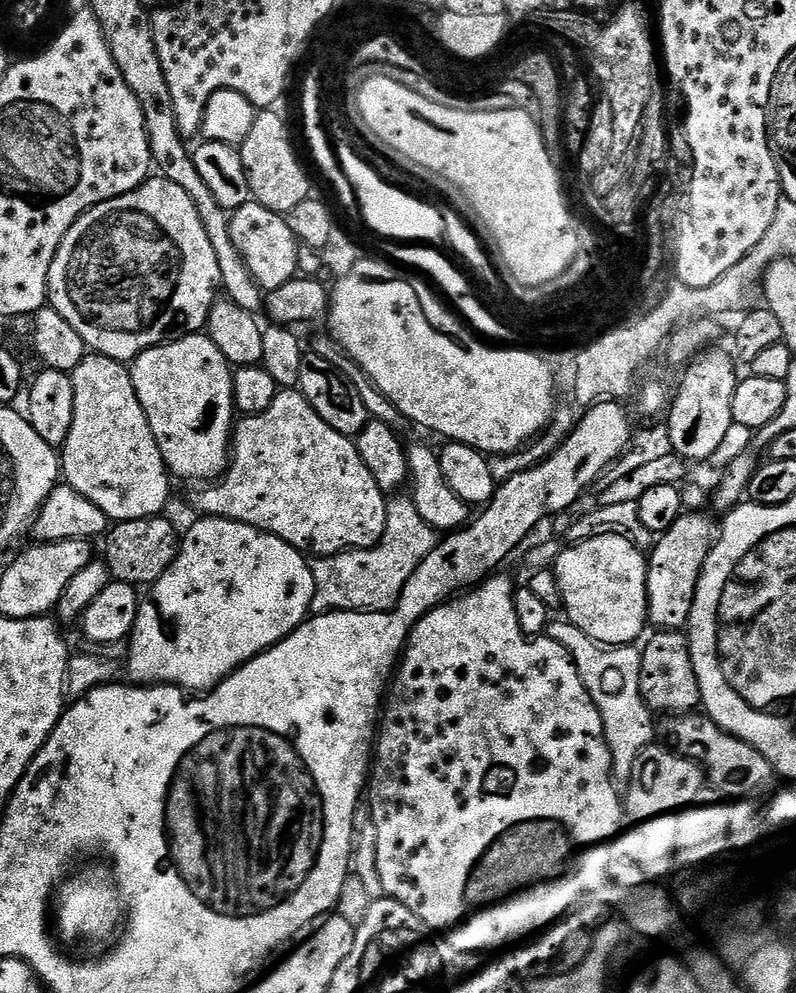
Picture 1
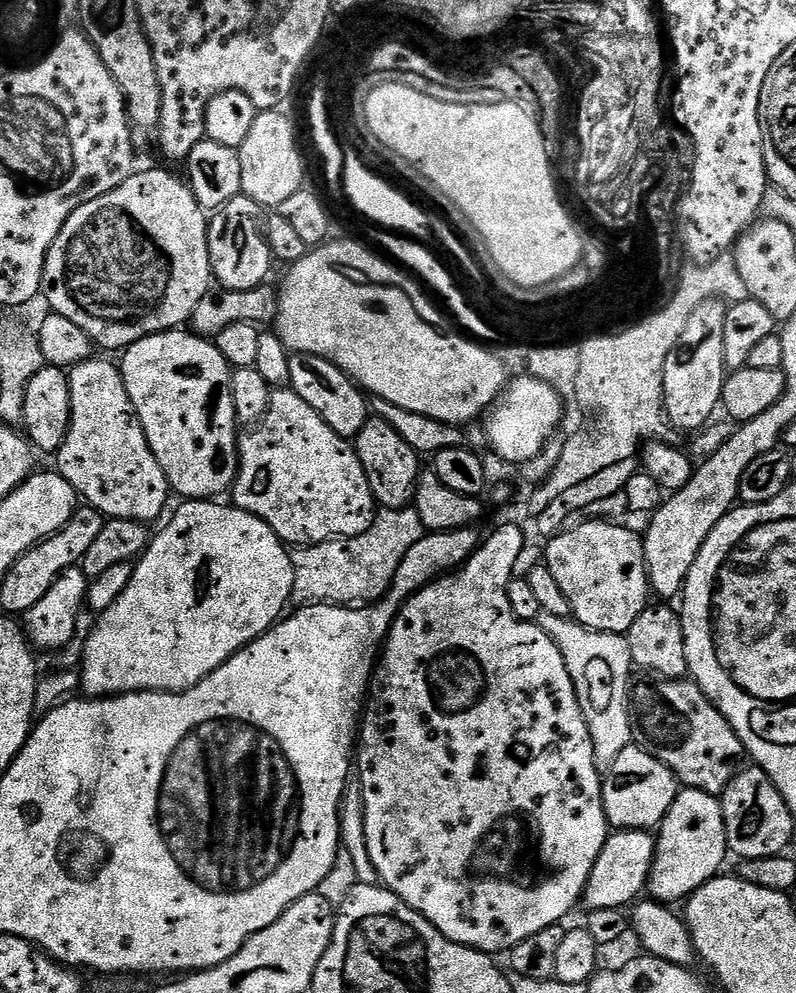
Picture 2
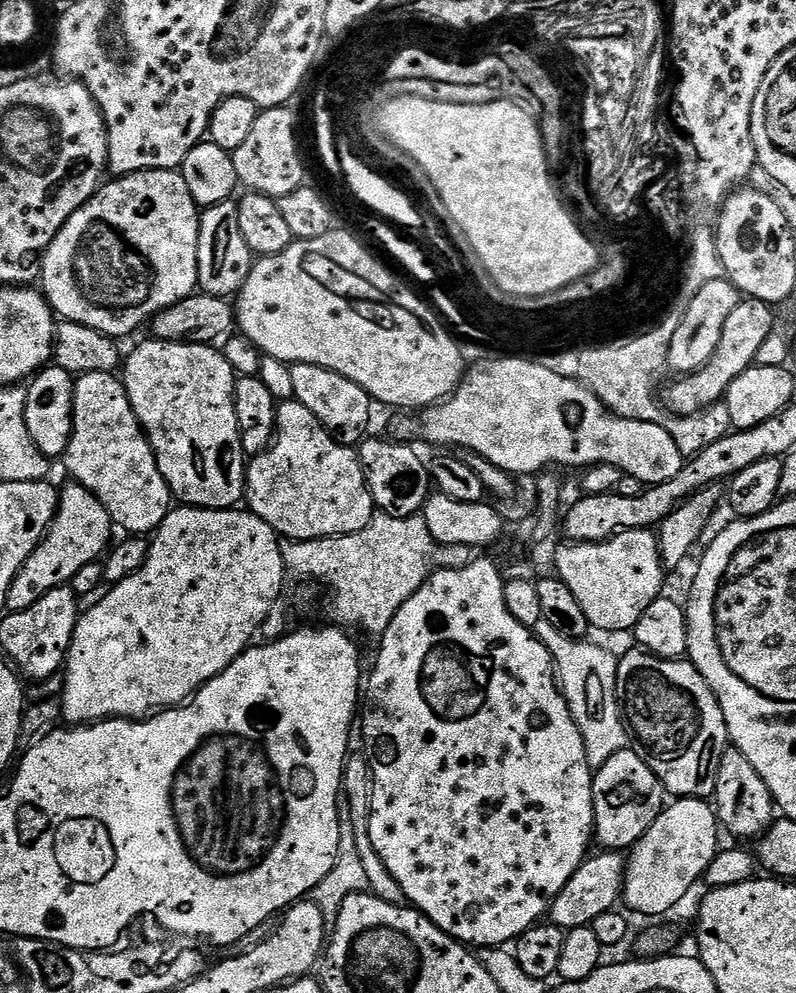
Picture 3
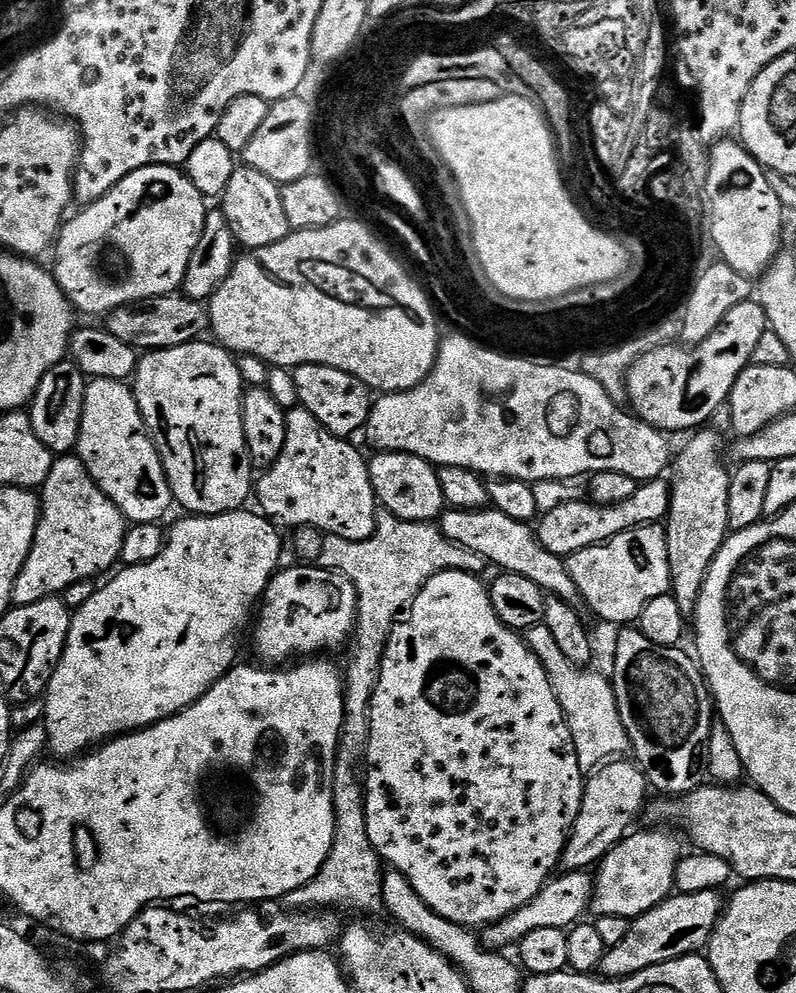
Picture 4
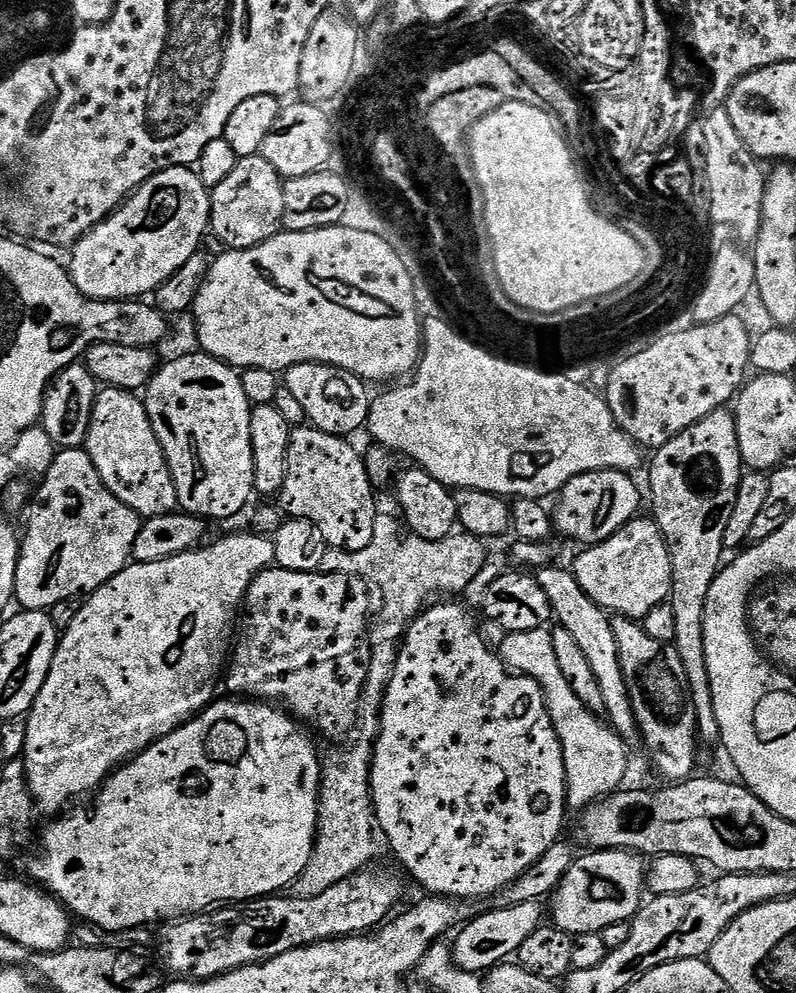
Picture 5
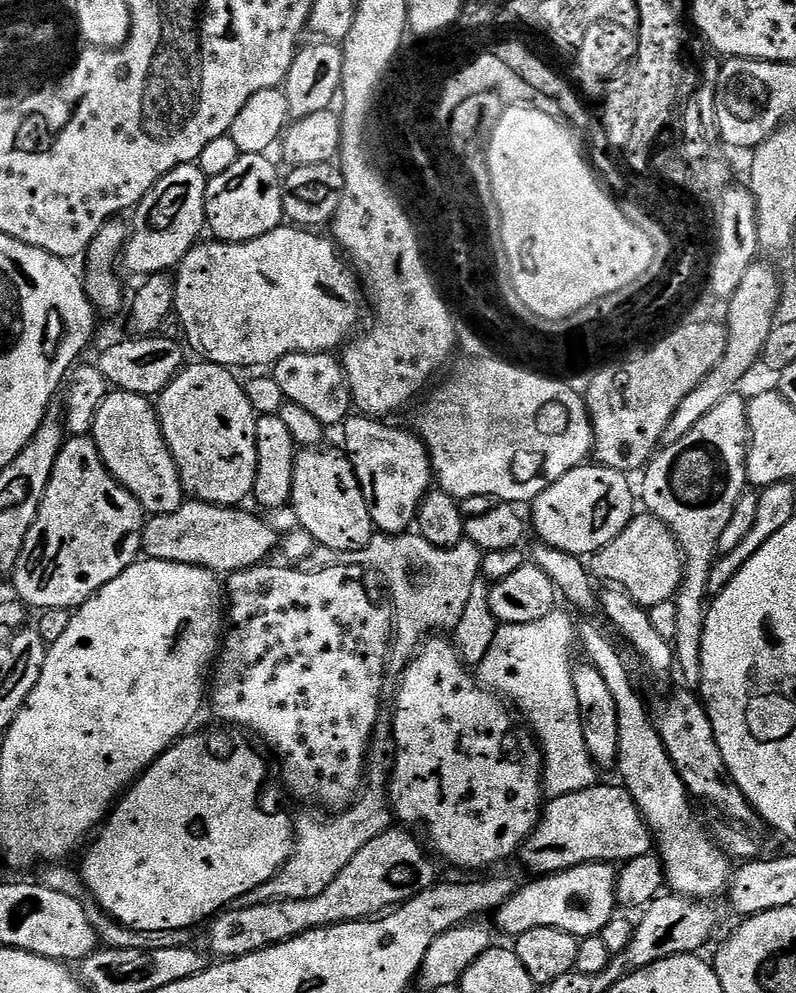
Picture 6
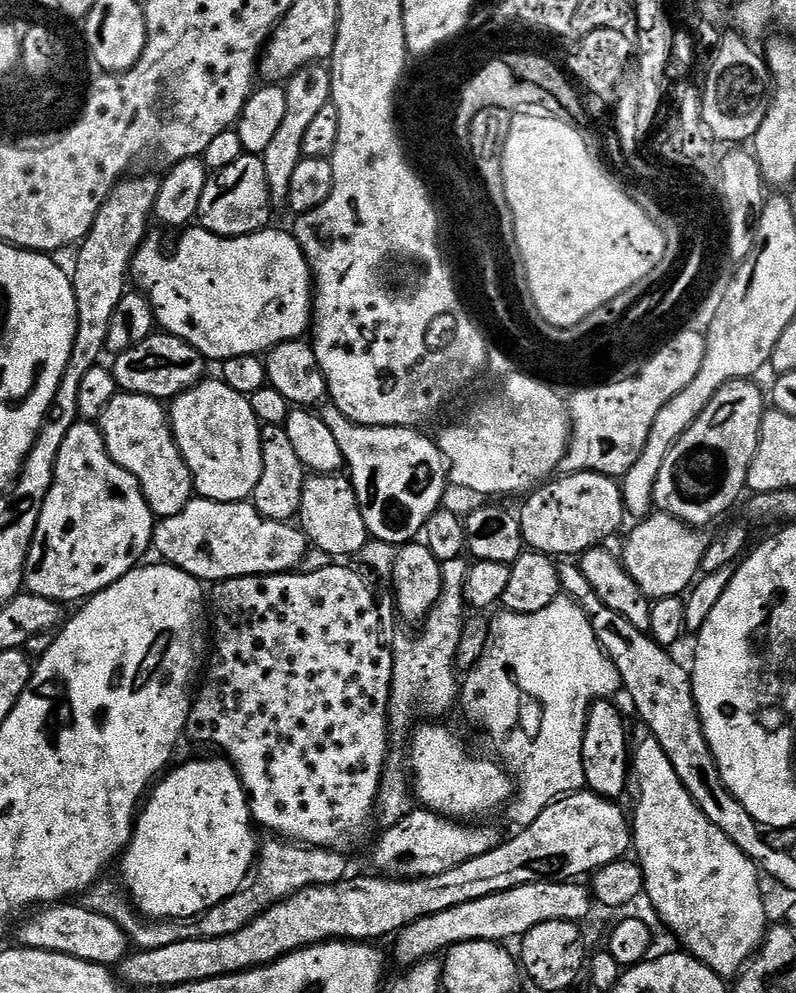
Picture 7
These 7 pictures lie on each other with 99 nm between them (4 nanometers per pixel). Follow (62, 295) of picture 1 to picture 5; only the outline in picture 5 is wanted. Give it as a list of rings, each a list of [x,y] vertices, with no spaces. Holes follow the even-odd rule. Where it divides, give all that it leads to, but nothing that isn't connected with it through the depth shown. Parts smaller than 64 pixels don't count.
[[[191,167],[183,168],[167,168],[158,174],[151,176],[137,192],[133,192],[116,211],[111,212],[101,224],[94,226],[78,243],[71,245],[70,253],[72,257],[66,260],[66,267],[69,276],[78,286],[78,290],[92,300],[131,300],[133,298],[144,298],[155,293],[156,289],[162,286],[162,282],[166,282],[166,278],[170,278],[170,274],[174,274],[174,270],[178,270],[178,266],[186,266],[186,262],[190,262],[190,258],[194,253],[201,251],[200,243],[204,240],[204,232],[209,231],[210,221],[212,219],[212,198],[210,195],[209,185],[202,182],[199,171],[193,170]]]

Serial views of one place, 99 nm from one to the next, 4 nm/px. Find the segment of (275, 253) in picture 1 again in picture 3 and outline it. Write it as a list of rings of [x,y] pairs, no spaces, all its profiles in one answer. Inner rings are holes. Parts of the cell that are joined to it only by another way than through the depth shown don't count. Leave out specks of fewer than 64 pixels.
[[[232,198],[201,211],[198,230],[198,288],[203,295],[235,297],[250,274],[254,253],[242,236],[239,214],[237,201]]]

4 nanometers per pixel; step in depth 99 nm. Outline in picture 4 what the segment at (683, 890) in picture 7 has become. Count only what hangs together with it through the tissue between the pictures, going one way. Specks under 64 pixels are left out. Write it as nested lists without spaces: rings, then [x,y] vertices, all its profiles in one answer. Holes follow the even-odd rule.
[[[487,507],[474,512],[445,511],[438,521],[438,527],[447,540],[478,554],[489,565],[497,564],[505,573],[521,575],[536,583],[545,593],[562,598],[567,604],[581,603],[580,591],[578,586],[574,586],[574,578],[570,578],[565,557],[550,554],[550,550],[546,550],[536,537],[531,523],[515,520],[505,512]]]

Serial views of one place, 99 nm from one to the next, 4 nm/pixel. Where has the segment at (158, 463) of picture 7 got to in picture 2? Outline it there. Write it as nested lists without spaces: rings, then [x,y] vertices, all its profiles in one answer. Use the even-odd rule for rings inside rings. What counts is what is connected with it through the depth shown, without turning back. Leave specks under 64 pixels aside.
[[[99,358],[87,360],[68,372],[68,385],[72,417],[64,445],[54,456],[57,464],[55,467],[60,475],[66,478],[66,482],[70,482],[70,486],[74,486],[76,493],[83,499],[85,496],[88,499],[85,501],[105,518],[153,522],[152,520],[158,519],[160,515],[163,517],[164,507],[168,504],[168,496],[170,497],[170,485],[162,466],[158,466],[158,458],[154,458],[150,450],[146,434],[128,397],[119,367]]]

